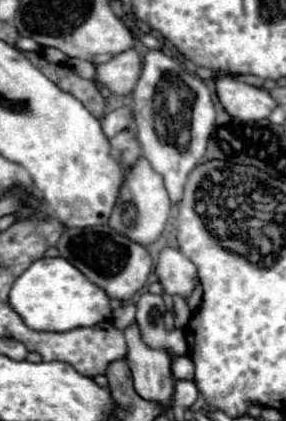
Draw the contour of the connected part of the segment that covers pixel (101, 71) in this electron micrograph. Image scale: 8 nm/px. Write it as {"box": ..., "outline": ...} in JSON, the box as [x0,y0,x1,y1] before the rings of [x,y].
{"box":[94,48,142,96],"outline":[[[130,48],[104,64],[96,64],[94,80],[98,84],[104,84],[112,94],[124,96],[134,90],[140,78],[140,72],[142,72],[142,60],[138,52]]]}

